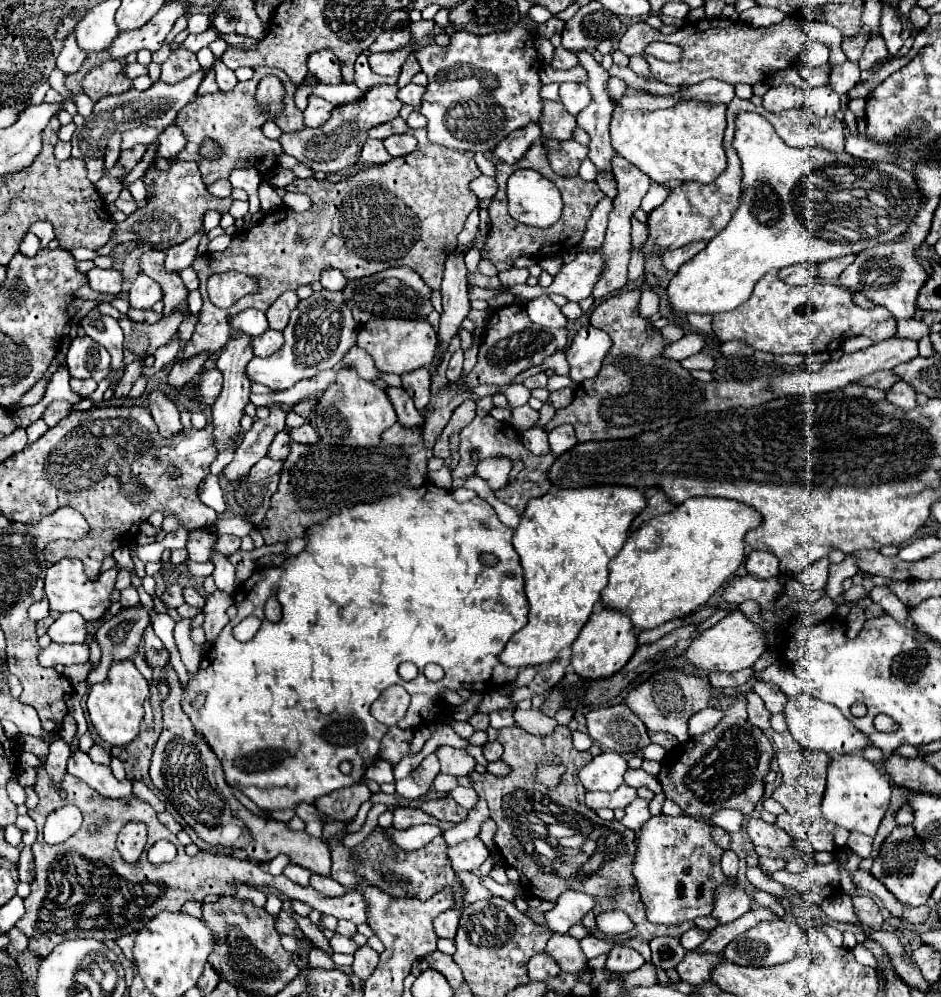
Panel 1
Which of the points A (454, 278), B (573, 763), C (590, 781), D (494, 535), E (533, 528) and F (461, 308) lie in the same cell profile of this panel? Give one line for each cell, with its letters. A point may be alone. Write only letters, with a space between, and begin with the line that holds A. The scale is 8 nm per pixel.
A F
B
C
D
E

